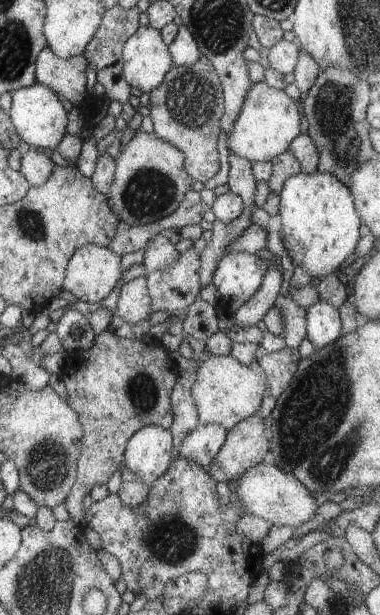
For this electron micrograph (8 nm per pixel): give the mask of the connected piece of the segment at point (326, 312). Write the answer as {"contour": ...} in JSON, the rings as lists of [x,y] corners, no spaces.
{"contour":[[[318,301],[306,309],[306,339],[321,349],[342,339],[341,318],[337,308]]]}

